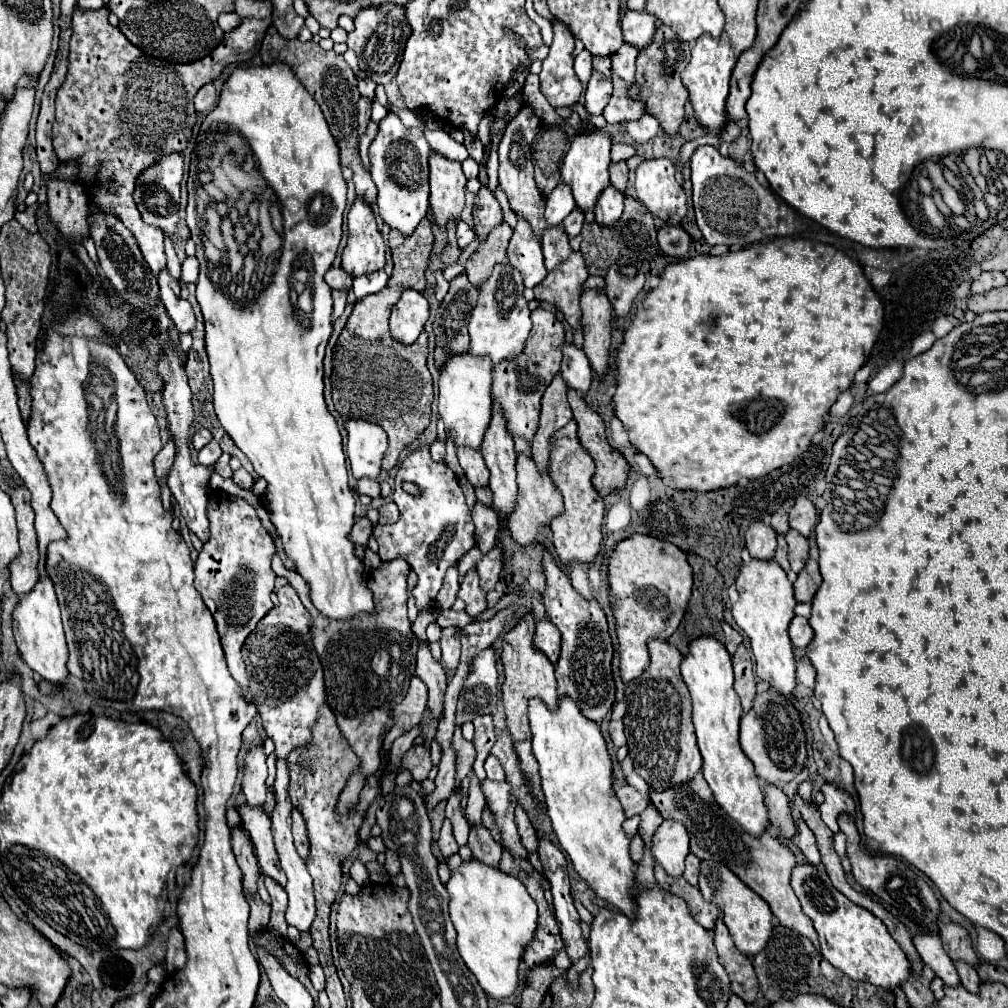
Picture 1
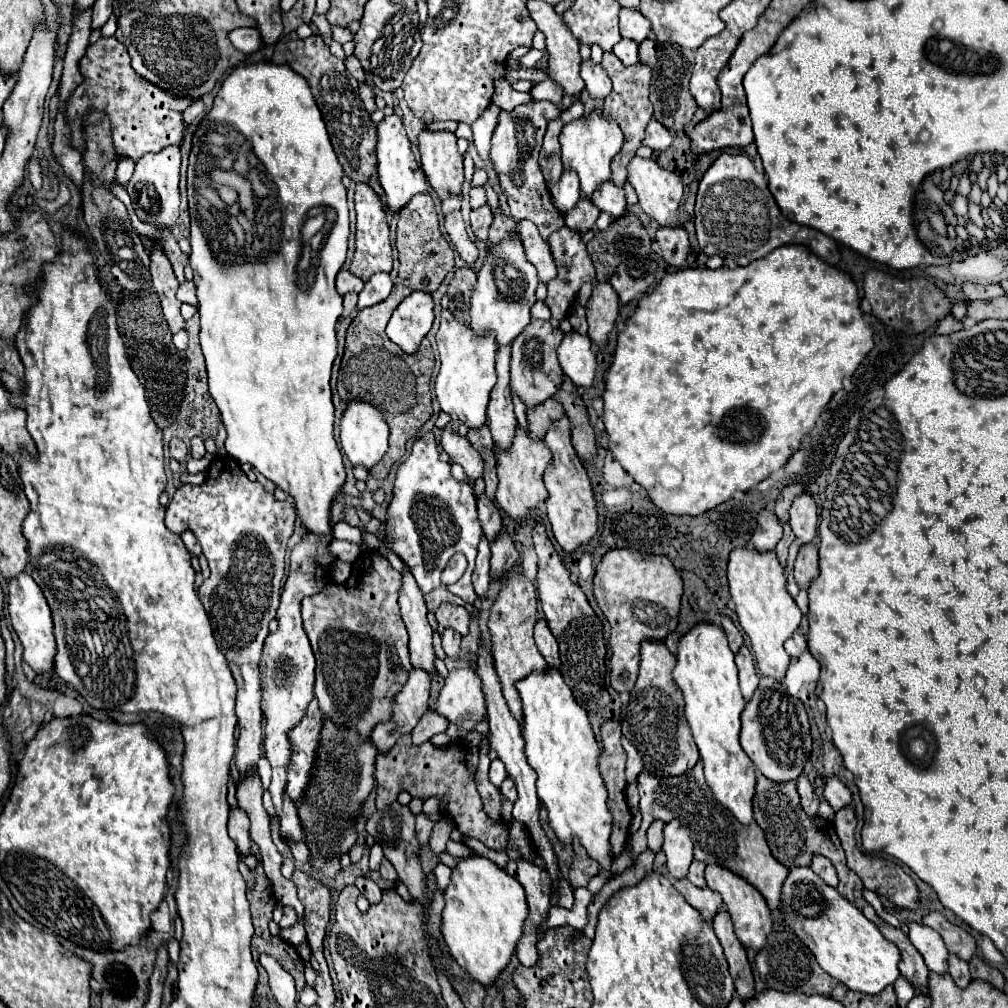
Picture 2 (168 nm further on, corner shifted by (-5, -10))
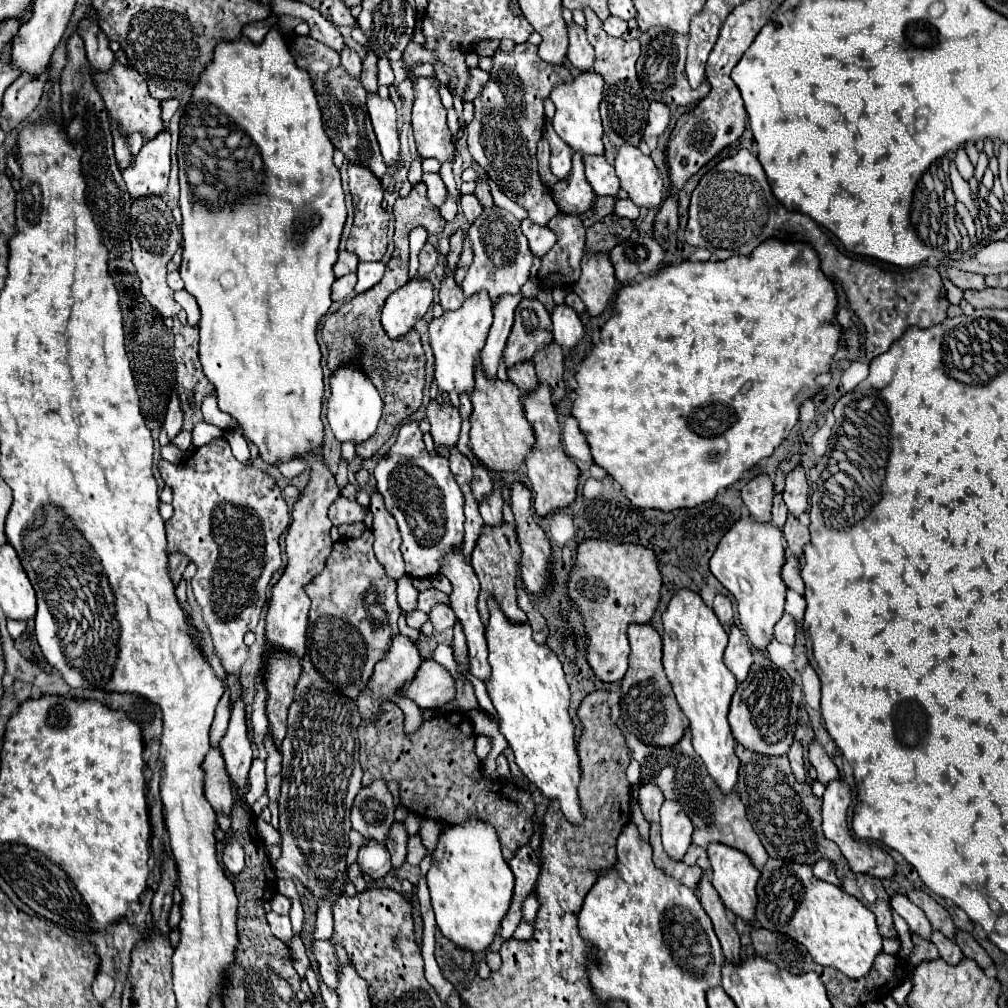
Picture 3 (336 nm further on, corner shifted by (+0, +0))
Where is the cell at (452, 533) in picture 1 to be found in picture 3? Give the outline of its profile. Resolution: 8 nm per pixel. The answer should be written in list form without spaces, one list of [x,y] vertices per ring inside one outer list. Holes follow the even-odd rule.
[[[408,422],[400,428],[396,444],[390,448],[390,452],[378,462],[374,470],[376,488],[384,498],[386,510],[394,516],[400,536],[402,536],[402,556],[406,562],[406,574],[414,578],[430,578],[440,574],[442,560],[458,546],[462,546],[464,540],[464,494],[460,486],[454,480],[454,474],[450,472],[448,458],[436,456],[432,458],[424,446],[422,432],[418,428],[418,422]]]

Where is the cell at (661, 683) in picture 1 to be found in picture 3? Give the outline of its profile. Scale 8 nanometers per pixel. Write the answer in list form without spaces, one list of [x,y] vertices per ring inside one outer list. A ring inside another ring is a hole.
[[[630,624],[628,640],[632,648],[630,666],[620,686],[620,708],[624,726],[644,744],[672,748],[686,734],[688,718],[678,710],[670,680],[662,670],[662,638],[650,624]]]

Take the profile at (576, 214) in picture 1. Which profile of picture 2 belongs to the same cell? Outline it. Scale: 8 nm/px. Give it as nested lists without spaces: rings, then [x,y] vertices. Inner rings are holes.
[[[581,196],[579,204],[575,204],[575,208],[571,212],[567,212],[565,226],[583,234],[593,228],[597,216],[599,216],[599,208],[595,208],[595,204],[591,204],[591,200],[583,200],[583,196]]]

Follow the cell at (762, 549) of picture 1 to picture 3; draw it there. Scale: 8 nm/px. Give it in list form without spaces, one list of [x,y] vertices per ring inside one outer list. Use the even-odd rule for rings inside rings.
[[[766,474],[756,476],[742,488],[742,500],[750,512],[750,516],[766,524],[772,520],[772,498],[774,498],[774,484]]]

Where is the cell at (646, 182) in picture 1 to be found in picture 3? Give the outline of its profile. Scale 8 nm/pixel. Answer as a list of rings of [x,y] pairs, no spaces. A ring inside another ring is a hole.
[[[624,144],[616,156],[616,174],[620,186],[628,192],[636,206],[660,206],[664,200],[664,182],[654,160],[636,146]]]

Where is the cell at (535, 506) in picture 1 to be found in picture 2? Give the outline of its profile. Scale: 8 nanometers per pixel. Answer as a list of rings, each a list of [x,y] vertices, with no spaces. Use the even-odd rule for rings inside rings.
[[[517,424],[511,448],[507,448],[507,450],[493,448],[493,454],[495,454],[495,460],[497,460],[497,476],[499,476],[495,502],[513,520],[523,520],[529,514],[531,508],[537,508],[547,498],[547,490],[545,490],[545,484],[543,484],[543,472],[551,464],[551,452],[549,452],[549,448],[545,446],[543,440],[533,440],[531,432]]]

